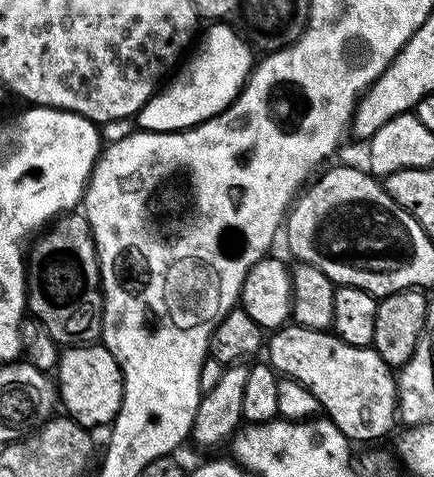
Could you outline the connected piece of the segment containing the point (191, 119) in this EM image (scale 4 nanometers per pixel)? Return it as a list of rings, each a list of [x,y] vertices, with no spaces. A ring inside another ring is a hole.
[[[224,20],[214,21],[206,26],[209,27],[206,28],[205,35],[203,35],[204,30],[200,35],[202,38],[197,51],[195,46],[192,53],[188,55],[189,63],[187,58],[184,65],[180,67],[181,74],[174,73],[135,115],[137,130],[150,130],[160,134],[170,134],[173,130],[189,130],[192,126],[206,122],[219,112],[223,112],[237,99],[239,92],[245,87],[245,82],[253,73],[255,65],[254,47],[250,44],[249,47],[236,34],[238,31]]]

